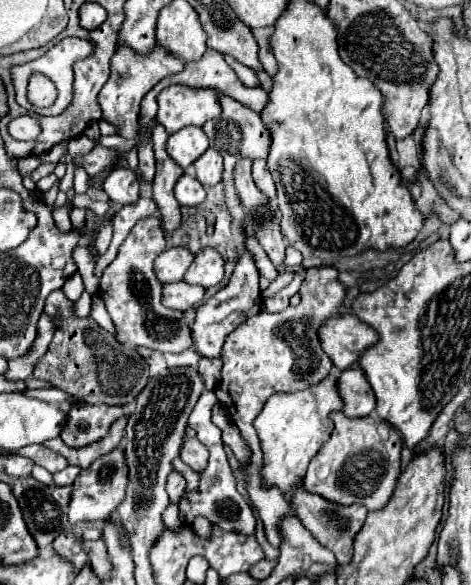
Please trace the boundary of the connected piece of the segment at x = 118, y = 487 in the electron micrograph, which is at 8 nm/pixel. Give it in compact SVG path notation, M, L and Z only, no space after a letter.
M114 448L106 456L94 460L94 464L90 468L84 468L74 482L74 492L68 510L70 524L78 524L78 522L94 524L110 518L116 512L118 504L122 504L122 500L126 498L126 484L128 484L128 468L122 448Z

